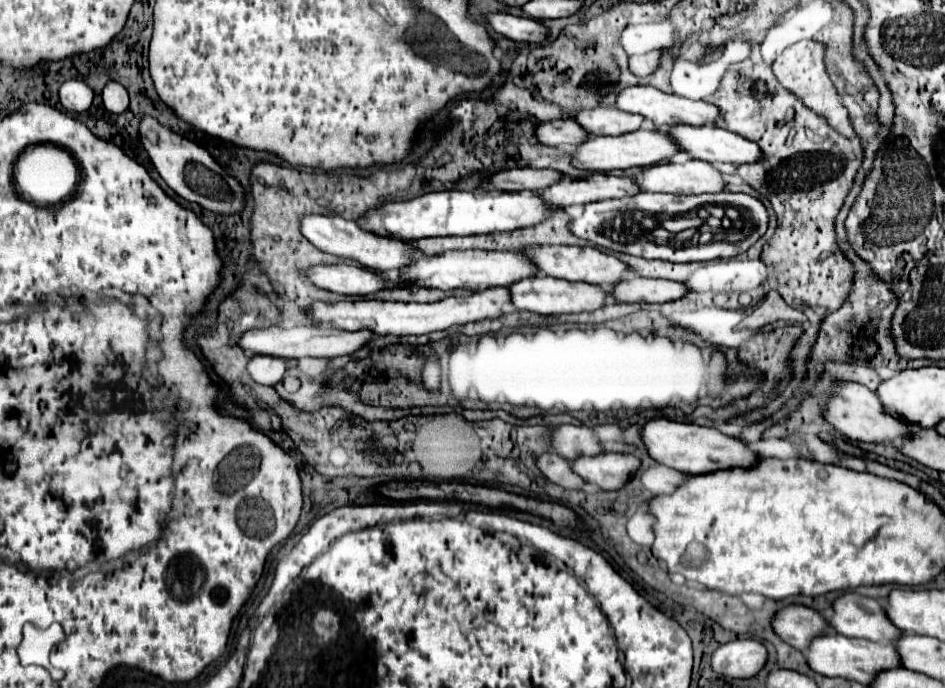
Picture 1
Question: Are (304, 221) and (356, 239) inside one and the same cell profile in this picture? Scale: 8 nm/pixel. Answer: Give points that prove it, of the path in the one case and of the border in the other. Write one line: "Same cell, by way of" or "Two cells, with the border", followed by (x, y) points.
Same cell, by way of (309, 224), (335, 238)

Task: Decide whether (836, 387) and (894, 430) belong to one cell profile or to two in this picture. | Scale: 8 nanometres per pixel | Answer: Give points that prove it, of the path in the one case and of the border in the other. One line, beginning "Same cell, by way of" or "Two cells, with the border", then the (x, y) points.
Same cell, by way of (864, 408)

